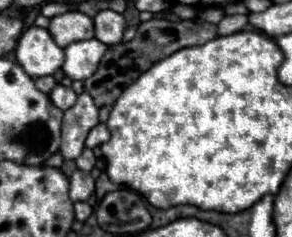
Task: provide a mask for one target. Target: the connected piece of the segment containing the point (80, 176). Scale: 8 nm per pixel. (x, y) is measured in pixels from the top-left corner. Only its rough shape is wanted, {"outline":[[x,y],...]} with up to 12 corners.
{"outline":[[75,169],[71,201],[87,201],[95,191],[91,173]]}

